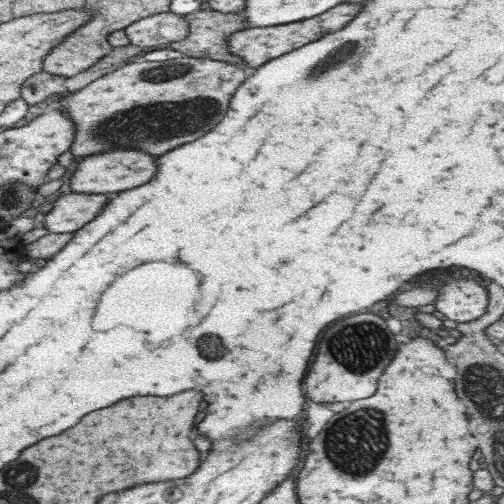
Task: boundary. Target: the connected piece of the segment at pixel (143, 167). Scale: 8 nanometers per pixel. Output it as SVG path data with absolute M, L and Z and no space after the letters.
M117 148L117 150L101 151L82 158L69 180L69 187L73 193L83 194L111 195L123 192L151 180L157 172L155 164L153 155L149 156L149 154L139 152L139 150Z

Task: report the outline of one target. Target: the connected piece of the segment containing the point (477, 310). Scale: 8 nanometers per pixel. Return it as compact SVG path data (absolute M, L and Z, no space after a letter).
M449 277L437 290L434 308L447 320L456 323L469 323L481 316L488 303L488 294L479 277Z

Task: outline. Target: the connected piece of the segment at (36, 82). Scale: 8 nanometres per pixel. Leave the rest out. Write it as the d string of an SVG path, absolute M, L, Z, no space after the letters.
M39 72L39 74L31 76L29 80L25 80L25 86L21 86L23 88L21 99L27 105L35 105L45 100L45 98L49 98L49 96L64 95L66 89L63 82L65 82L63 77L51 76L47 72Z

